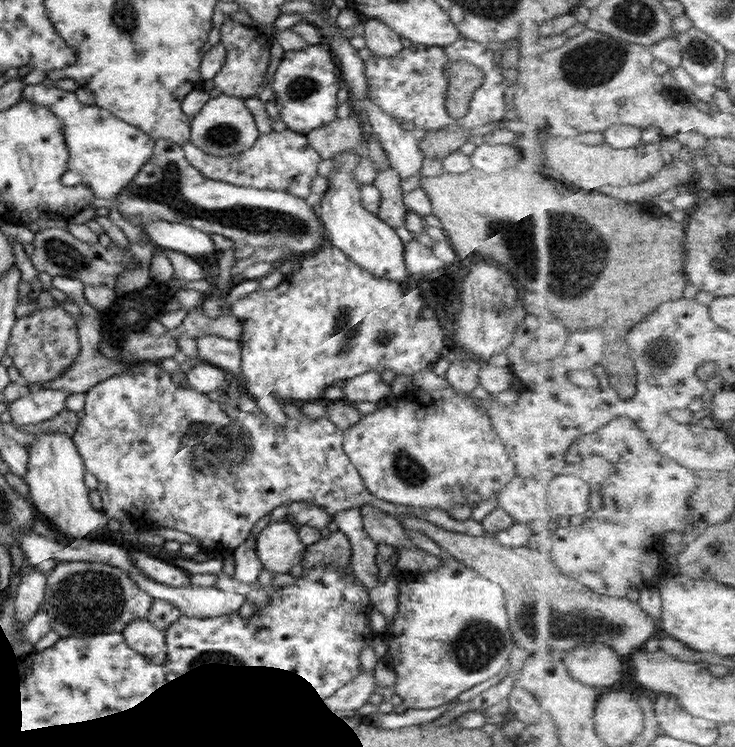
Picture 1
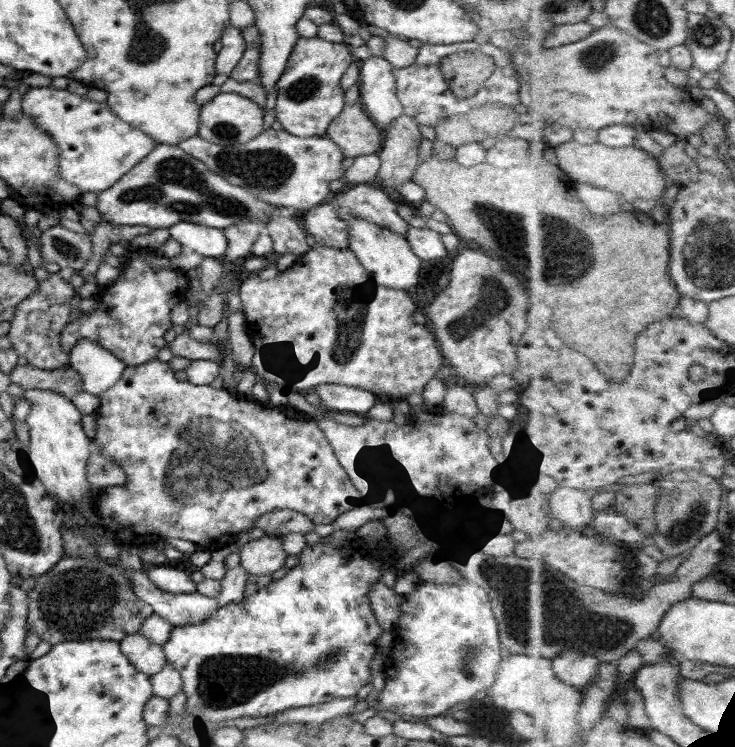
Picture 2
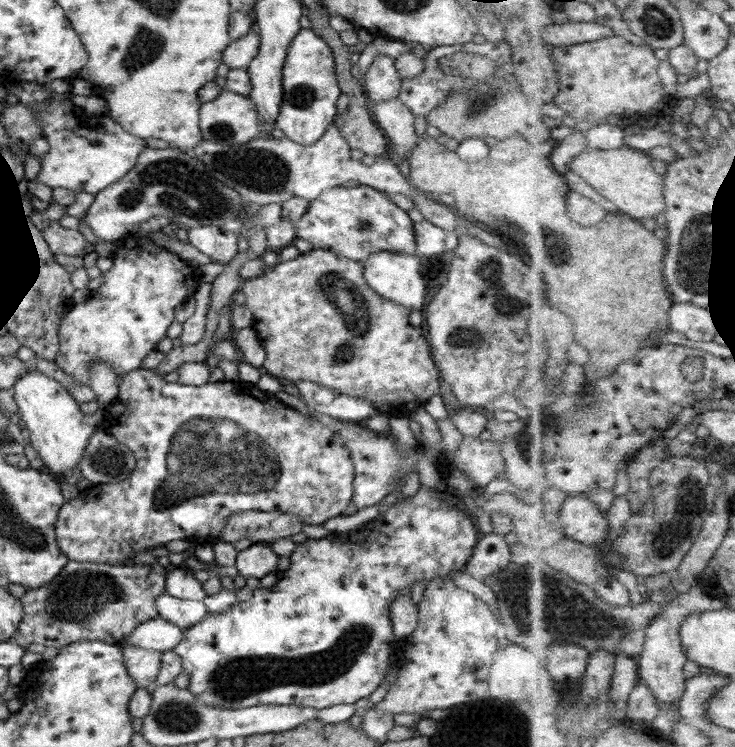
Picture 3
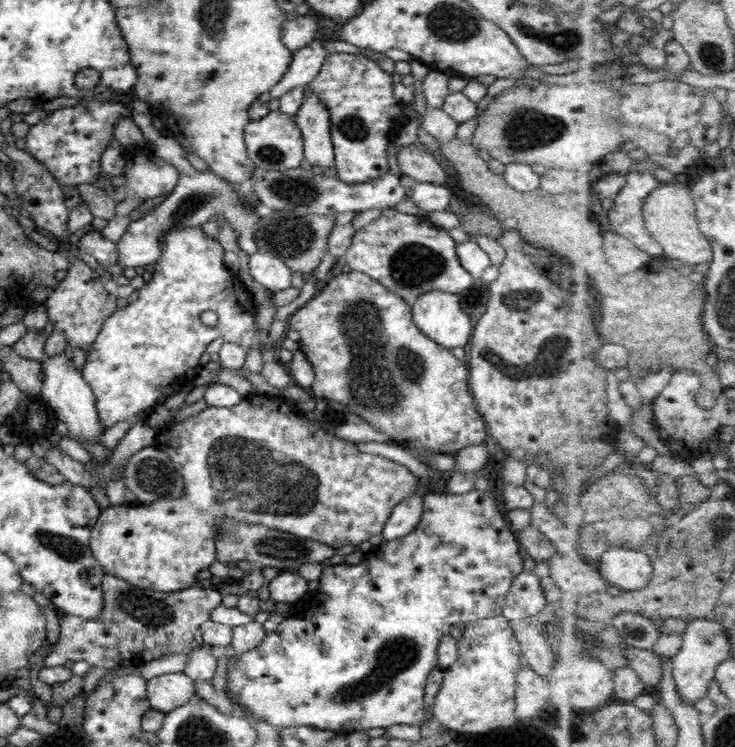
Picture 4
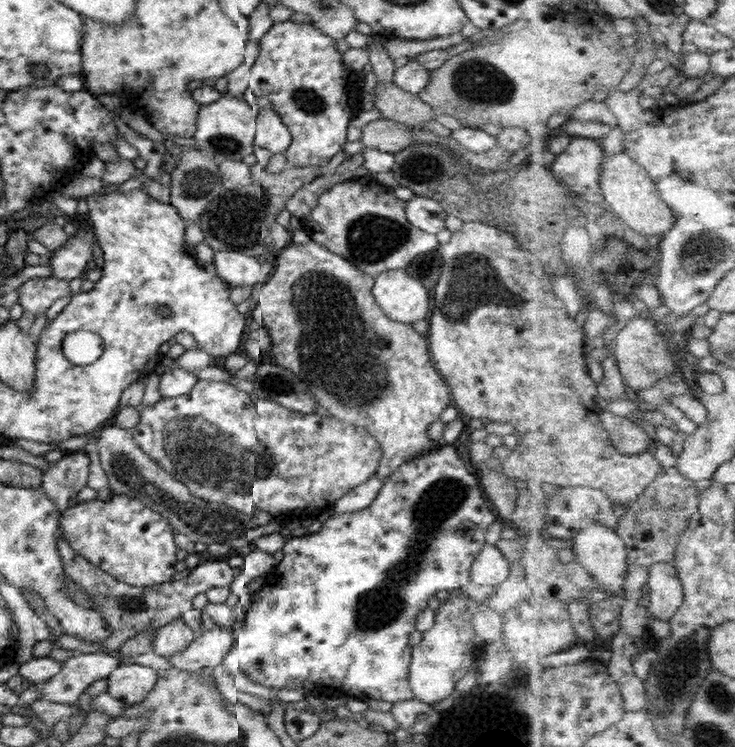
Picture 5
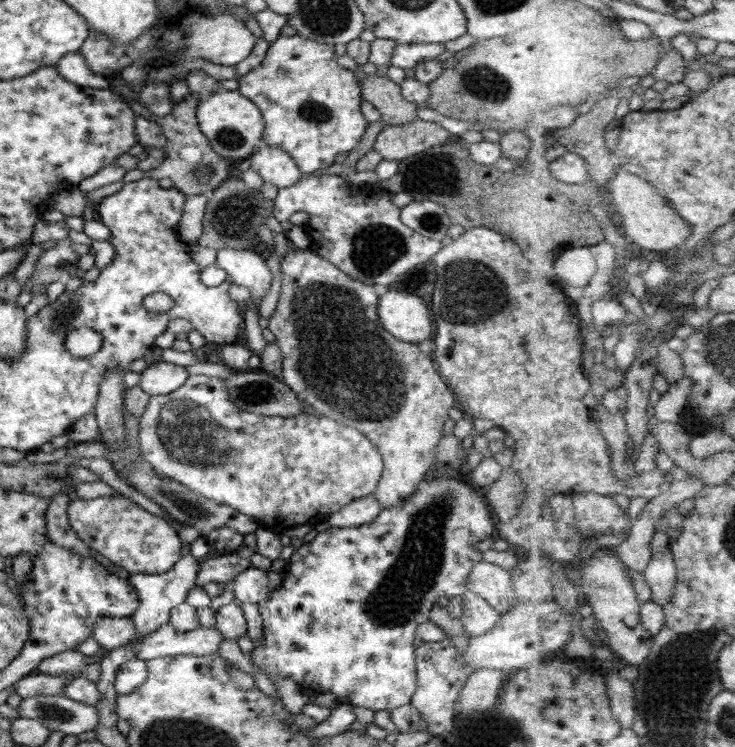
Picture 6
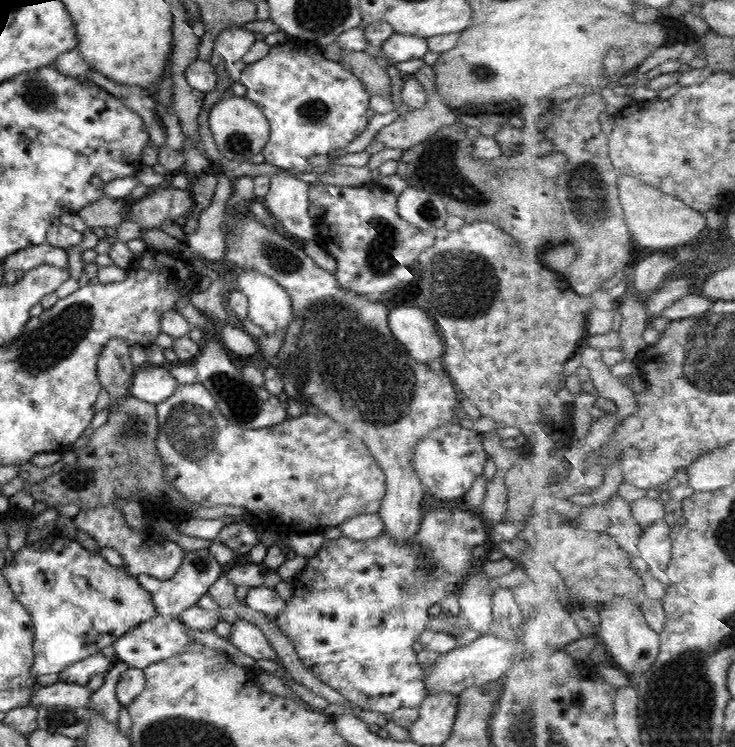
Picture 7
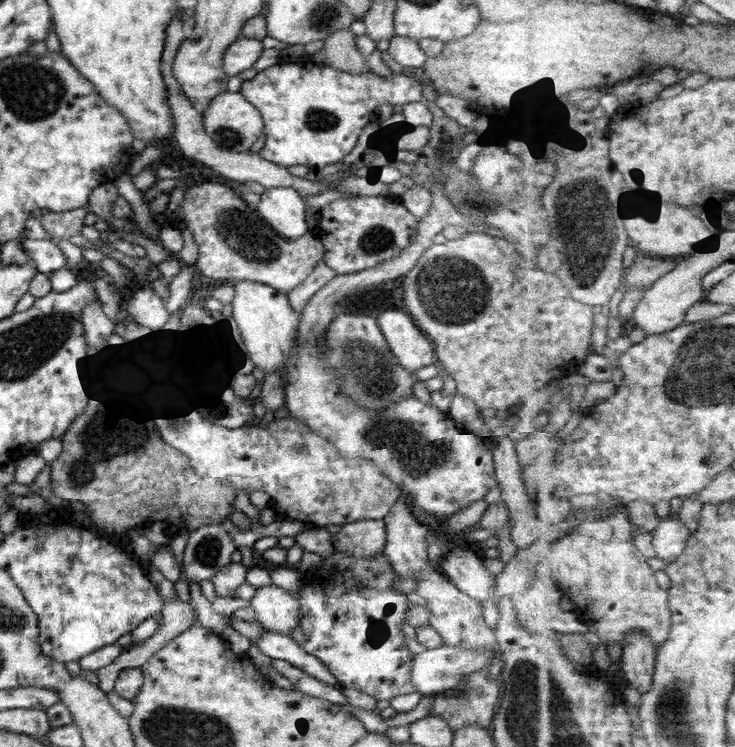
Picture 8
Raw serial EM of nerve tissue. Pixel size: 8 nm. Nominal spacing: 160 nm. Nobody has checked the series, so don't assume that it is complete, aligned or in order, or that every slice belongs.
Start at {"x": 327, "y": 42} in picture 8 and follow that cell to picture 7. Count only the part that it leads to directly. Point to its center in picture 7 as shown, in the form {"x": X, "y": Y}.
{"x": 372, "y": 74}

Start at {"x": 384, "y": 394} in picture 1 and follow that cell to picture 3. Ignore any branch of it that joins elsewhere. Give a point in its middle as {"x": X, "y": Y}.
{"x": 319, "y": 398}

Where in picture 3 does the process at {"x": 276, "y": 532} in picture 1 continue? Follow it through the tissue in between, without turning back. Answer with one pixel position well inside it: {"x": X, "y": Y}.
{"x": 257, "y": 560}

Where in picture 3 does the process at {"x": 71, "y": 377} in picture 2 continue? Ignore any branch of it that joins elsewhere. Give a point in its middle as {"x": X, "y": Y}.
{"x": 4, "y": 372}

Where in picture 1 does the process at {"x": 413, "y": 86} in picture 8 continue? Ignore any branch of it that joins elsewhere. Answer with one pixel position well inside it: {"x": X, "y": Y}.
{"x": 304, "y": 87}

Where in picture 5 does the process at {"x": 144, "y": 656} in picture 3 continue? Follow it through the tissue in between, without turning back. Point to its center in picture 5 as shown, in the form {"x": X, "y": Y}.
{"x": 129, "y": 684}

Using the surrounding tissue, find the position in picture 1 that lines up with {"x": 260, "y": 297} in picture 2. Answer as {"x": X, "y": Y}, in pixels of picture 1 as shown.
{"x": 253, "y": 301}

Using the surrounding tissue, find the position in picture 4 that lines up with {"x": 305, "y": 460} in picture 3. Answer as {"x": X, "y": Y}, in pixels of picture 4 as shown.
{"x": 342, "y": 484}

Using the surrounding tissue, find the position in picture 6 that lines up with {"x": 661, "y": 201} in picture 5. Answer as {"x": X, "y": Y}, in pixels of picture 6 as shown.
{"x": 661, "y": 208}

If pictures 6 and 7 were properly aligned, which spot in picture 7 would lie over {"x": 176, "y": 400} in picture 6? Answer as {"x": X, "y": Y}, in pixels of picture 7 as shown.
{"x": 181, "y": 406}

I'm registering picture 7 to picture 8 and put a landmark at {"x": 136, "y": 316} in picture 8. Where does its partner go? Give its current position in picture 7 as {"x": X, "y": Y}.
{"x": 149, "y": 321}

